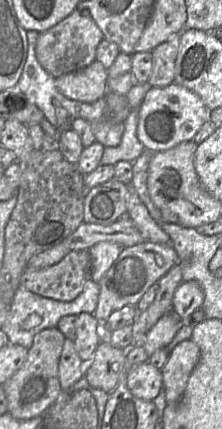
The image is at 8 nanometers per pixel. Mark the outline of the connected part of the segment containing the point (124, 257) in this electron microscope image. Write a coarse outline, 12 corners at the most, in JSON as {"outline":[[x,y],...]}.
{"outline":[[171,244],[123,247],[98,282],[105,322],[178,261]]}

